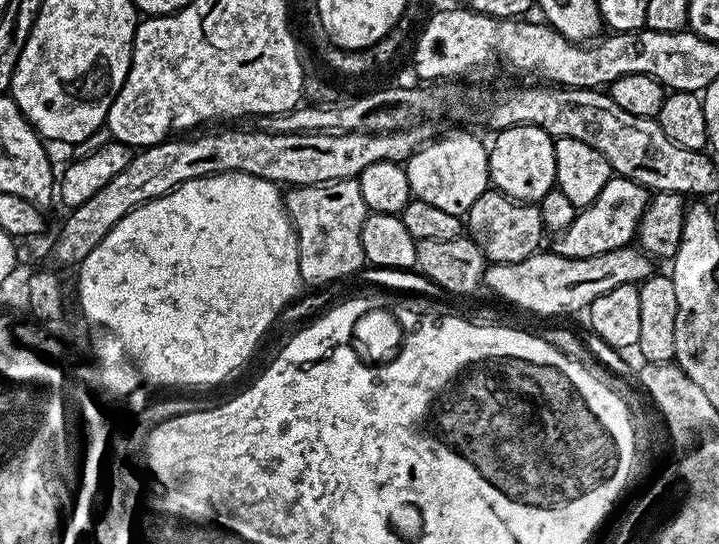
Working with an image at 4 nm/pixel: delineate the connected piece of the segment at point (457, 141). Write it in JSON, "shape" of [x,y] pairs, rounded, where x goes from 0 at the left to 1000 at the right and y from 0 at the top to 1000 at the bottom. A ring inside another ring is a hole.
{"shape":[[[629,243],[613,257],[601,257],[574,279],[565,296],[570,349],[577,366],[599,371],[615,386],[644,399],[659,379],[659,369],[680,351],[679,272],[651,243]]]}

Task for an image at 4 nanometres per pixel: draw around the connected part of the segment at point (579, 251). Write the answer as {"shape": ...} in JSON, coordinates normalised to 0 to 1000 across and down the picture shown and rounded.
{"shape":[[[853,322],[843,342],[837,342],[837,357],[832,357],[815,382],[805,384],[798,408],[772,436],[771,461],[787,474],[821,474],[875,454],[885,441],[885,425],[903,366],[903,347],[869,324]]]}

